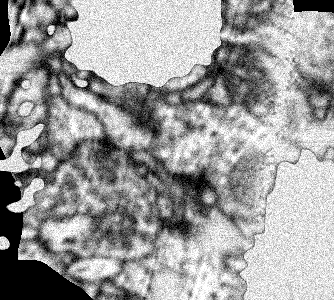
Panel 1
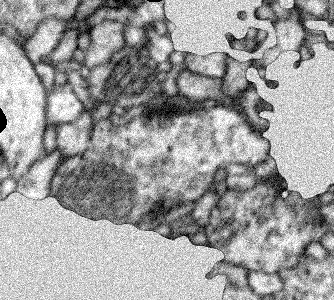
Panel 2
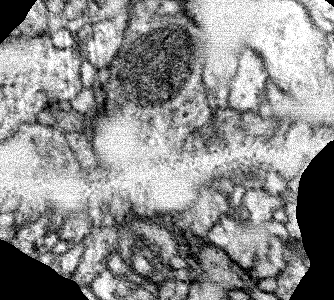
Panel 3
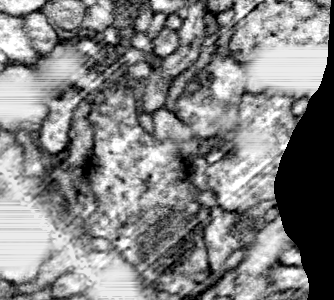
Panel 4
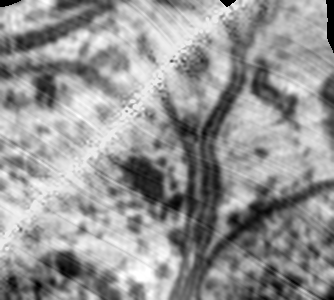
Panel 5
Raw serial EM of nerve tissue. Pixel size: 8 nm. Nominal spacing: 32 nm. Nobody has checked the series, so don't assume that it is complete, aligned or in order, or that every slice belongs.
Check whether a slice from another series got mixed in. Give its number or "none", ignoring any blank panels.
5

